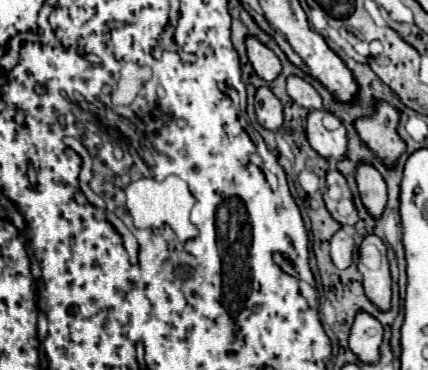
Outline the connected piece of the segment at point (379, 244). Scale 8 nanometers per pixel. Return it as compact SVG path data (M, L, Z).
M367 235L359 247L359 273L363 275L365 295L381 311L391 305L391 275L385 245L377 235Z

